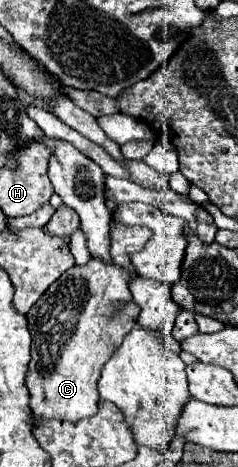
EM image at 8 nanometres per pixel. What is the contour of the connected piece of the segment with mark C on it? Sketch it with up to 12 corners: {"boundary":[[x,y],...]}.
{"boundary":[[111,218],[111,262],[69,268],[27,312],[37,418],[97,414],[97,380],[139,316]]}

